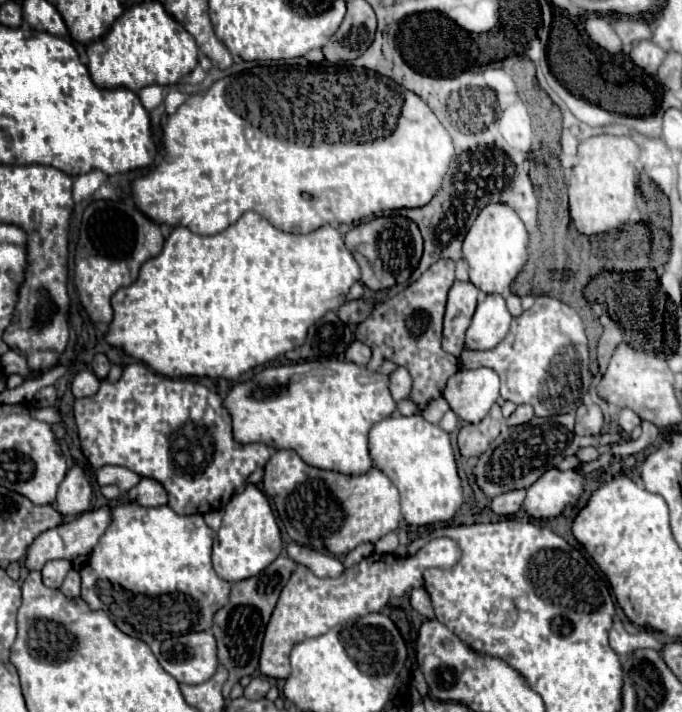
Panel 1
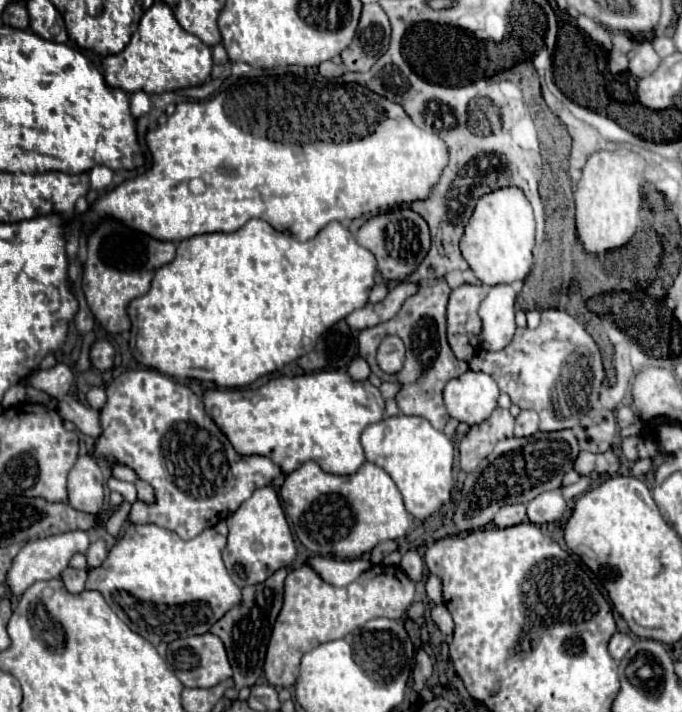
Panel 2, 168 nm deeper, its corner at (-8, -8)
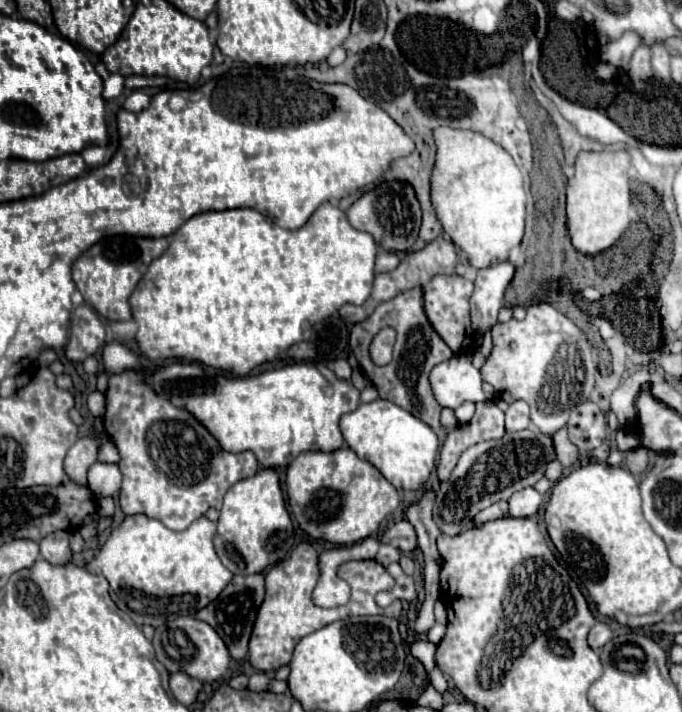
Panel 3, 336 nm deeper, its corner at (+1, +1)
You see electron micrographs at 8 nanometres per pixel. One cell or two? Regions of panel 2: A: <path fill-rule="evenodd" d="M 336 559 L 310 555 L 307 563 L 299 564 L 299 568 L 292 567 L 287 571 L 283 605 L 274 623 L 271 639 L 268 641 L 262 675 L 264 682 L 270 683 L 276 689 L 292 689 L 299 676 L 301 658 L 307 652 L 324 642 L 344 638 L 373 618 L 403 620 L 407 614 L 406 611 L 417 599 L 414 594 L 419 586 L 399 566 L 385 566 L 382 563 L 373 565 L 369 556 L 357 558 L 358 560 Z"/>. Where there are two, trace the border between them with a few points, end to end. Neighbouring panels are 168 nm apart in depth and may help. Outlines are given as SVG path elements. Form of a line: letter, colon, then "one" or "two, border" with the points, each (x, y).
A: two, border (308, 562), (323, 579), (331, 585), (337, 586), (345, 586), (372, 564)

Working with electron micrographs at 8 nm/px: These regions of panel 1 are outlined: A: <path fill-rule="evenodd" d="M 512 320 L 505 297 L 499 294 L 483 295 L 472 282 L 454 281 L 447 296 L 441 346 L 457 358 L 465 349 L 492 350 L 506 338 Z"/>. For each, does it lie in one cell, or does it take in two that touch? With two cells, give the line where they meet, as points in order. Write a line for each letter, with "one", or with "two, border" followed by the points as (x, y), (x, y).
A: two, border (481, 293), (464, 334), (464, 349)

